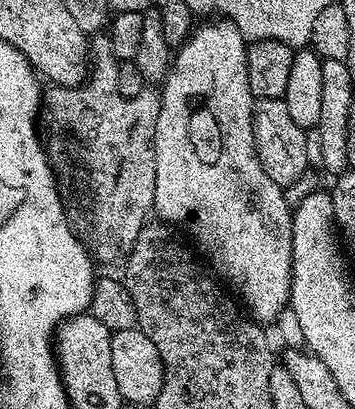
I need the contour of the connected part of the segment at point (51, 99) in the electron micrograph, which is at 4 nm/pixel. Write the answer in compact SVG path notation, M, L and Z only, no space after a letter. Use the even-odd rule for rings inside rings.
M98 33L90 40L91 70L83 85L76 87L53 87L43 97L43 121L49 124L53 136L54 149L51 149L52 164L58 174L73 177L69 181L69 193L73 196L67 205L67 216L77 234L85 242L86 249L98 262L124 262L133 249L139 231L147 224L155 199L155 123L159 123L161 98L152 88L145 87L134 97L124 97L119 91L121 62L112 50L108 34ZM77 133L89 140L89 150L85 157L93 161L90 173L77 173L69 160L73 157L73 145Z

